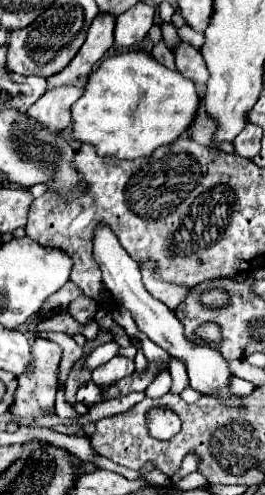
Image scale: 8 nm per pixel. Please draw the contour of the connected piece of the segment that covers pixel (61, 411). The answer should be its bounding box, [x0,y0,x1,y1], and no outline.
[55,384,81,419]

